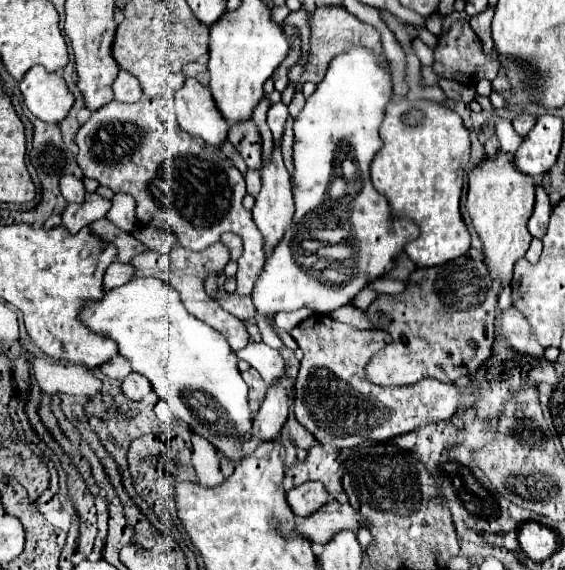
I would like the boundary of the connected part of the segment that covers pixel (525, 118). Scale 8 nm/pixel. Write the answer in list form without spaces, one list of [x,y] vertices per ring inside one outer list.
[[[522,113],[522,115],[518,115],[518,117],[512,121],[514,129],[516,129],[518,135],[522,135],[522,137],[528,135],[528,131],[534,127],[534,123],[536,123],[536,117],[534,117],[534,115],[528,115],[528,113]]]

